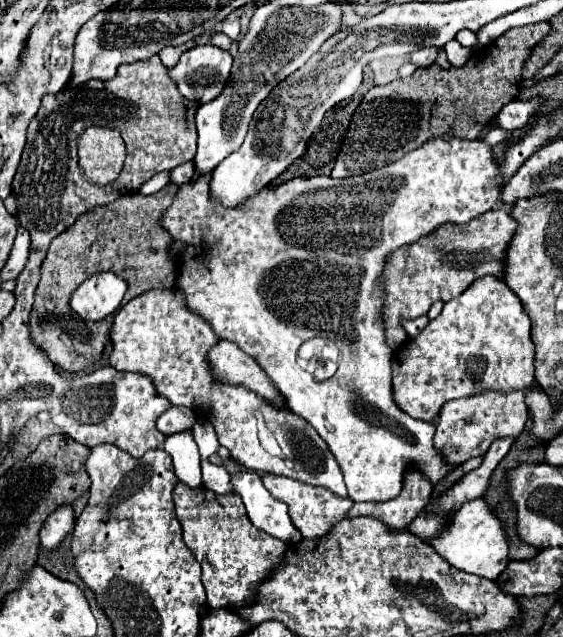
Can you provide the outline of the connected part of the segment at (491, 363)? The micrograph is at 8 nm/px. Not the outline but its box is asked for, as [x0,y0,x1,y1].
[393,275,535,421]

